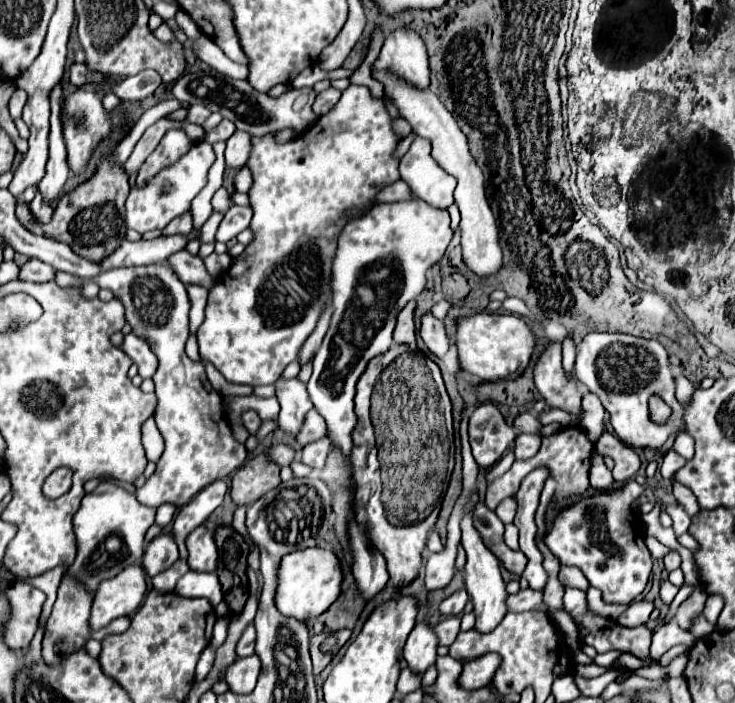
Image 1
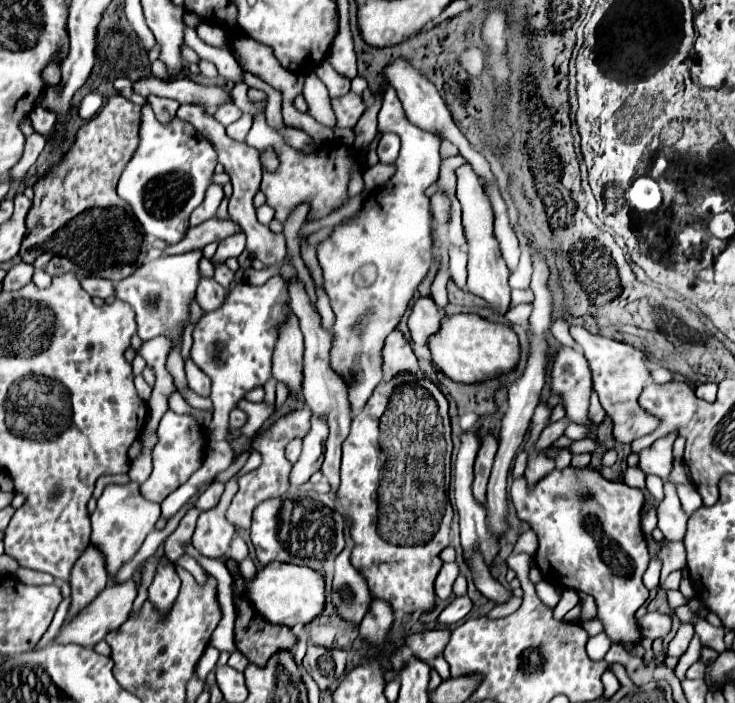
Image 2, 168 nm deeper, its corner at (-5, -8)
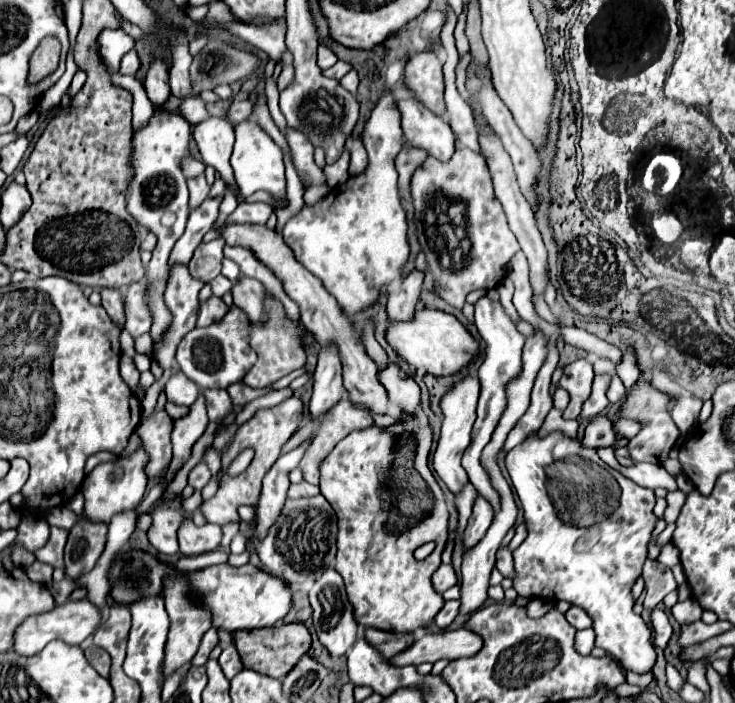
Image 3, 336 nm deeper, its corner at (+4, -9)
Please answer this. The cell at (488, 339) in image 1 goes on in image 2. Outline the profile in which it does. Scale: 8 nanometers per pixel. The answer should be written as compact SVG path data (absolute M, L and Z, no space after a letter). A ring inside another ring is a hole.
M474 313L444 317L438 333L428 339L428 349L436 367L458 383L478 383L498 377L500 373L508 373L520 359L516 333L510 327L490 323Z

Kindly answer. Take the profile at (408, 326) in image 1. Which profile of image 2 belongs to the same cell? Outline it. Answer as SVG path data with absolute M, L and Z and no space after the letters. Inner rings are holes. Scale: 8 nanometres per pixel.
M400 331L390 333L384 341L382 371L384 371L384 381L396 377L398 373L410 373L410 375L420 373L416 355L412 353L412 347L408 345L408 341L402 337Z

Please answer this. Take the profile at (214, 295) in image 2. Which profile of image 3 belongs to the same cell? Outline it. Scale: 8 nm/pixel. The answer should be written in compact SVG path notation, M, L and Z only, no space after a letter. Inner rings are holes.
M217 296L207 298L205 302L199 304L197 326L209 326L211 322L217 322L219 318L223 318L225 310L227 310L227 304L221 298L217 298Z

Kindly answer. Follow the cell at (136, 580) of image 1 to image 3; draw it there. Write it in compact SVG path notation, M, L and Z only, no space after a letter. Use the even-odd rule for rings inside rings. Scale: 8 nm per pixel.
M87 598L69 600L69 602L61 604L61 606L55 606L47 614L27 618L27 622L23 622L23 626L19 626L19 630L15 632L13 650L17 654L23 654L23 656L33 656L33 654L39 654L51 640L63 640L67 644L81 646L83 640L93 636L99 626L101 626L101 610L91 600L87 600Z

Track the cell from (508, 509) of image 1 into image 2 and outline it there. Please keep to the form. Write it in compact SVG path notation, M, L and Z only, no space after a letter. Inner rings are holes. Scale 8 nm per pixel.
M569 465L562 471L555 468L534 487L528 485L526 477L514 479L510 497L520 520L526 521L540 539L538 555L534 557L534 561L536 567L542 571L542 577L556 581L556 585L562 589L568 587L590 593L596 599L598 619L602 621L604 633L610 637L610 641L640 645L642 631L636 619L636 611L648 599L648 589L642 583L642 575L650 561L640 527L640 511L644 503L642 491L628 487L626 483L608 481L602 477L600 471L592 467L579 470Z

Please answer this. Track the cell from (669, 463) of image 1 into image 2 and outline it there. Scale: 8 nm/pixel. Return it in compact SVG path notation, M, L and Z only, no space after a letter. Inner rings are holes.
M668 433L660 439L656 439L648 449L642 449L638 453L640 469L644 473L654 473L662 479L668 479L672 471L672 443L678 437L678 433Z

